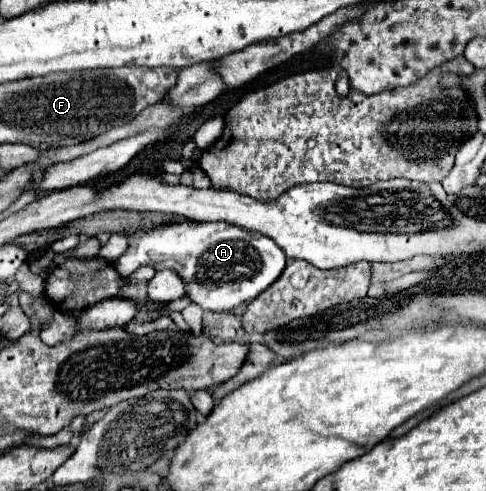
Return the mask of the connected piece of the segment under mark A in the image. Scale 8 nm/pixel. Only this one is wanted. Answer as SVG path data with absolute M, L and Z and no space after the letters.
M169 223L155 231L135 231L127 239L127 251L115 261L119 275L131 277L139 267L173 269L185 281L187 297L207 311L231 311L241 303L251 303L281 275L287 261L273 239L229 223Z

